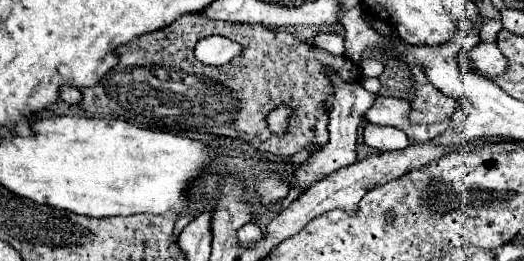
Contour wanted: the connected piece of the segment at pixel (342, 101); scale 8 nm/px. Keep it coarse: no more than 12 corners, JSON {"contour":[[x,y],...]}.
{"contour":[[331,68],[329,142],[295,172],[295,186],[355,162],[361,114],[375,94]]}

